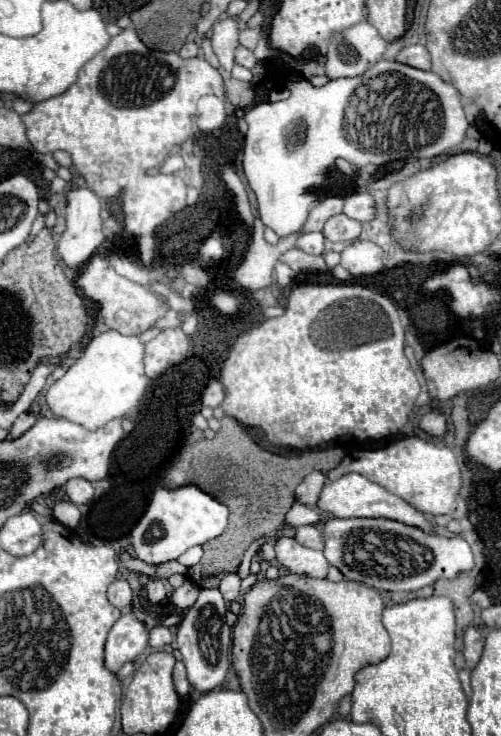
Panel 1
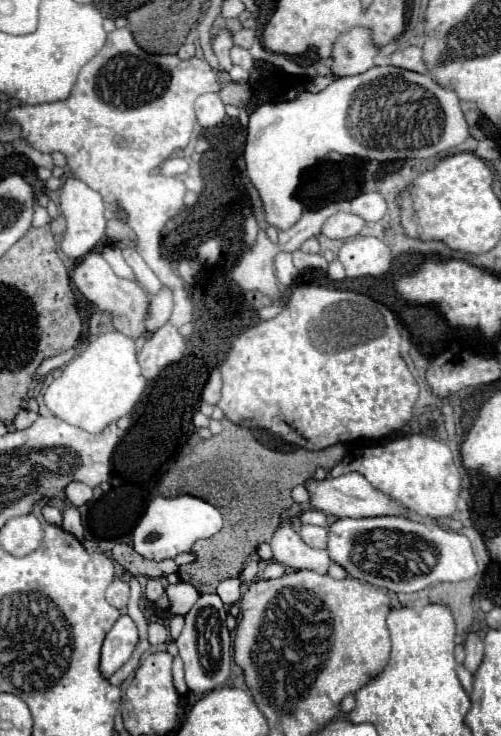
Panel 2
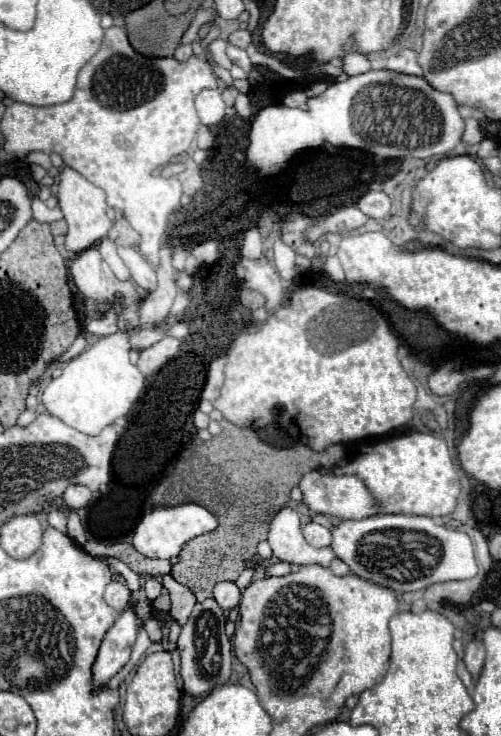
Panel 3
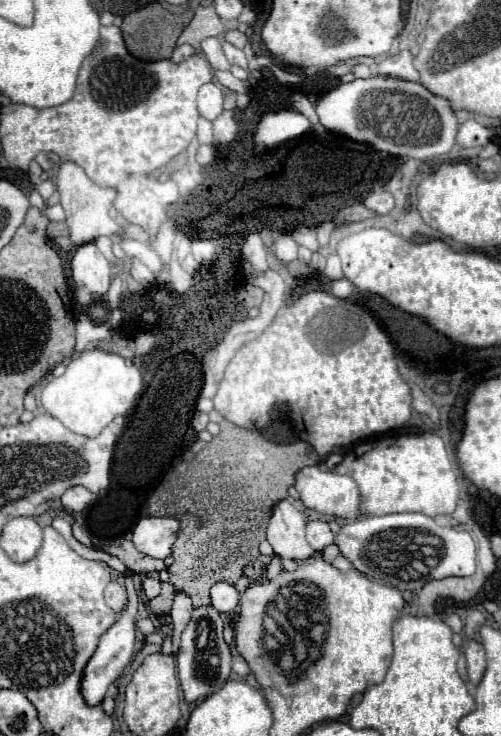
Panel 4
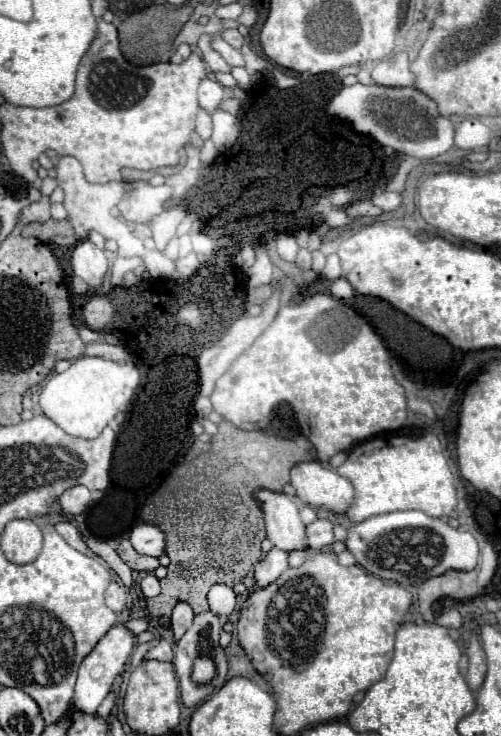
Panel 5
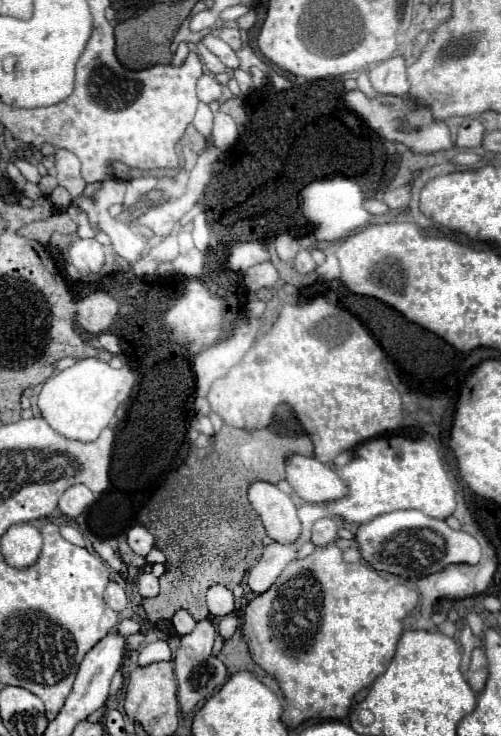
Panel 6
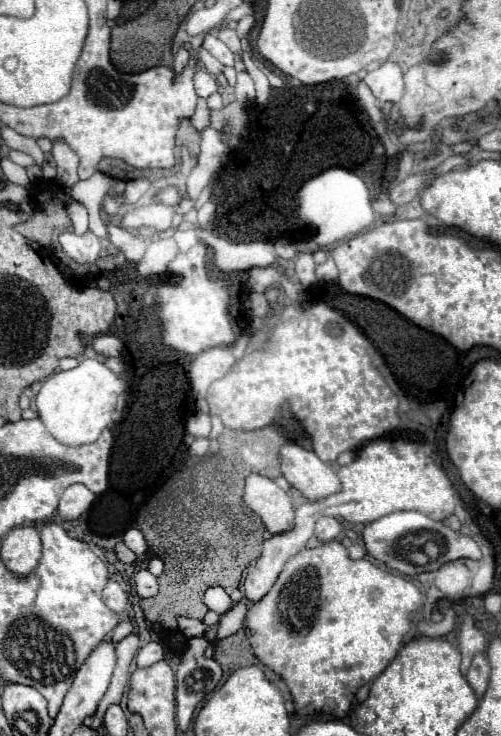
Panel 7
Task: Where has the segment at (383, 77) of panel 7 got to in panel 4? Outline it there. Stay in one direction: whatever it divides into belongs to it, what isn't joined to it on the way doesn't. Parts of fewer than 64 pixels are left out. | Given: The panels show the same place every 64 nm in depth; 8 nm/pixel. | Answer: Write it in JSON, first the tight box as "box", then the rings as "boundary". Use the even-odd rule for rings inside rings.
{"box":[374,50,420,82],"boundary":[[[402,50],[394,56],[388,56],[384,60],[380,60],[374,68],[374,74],[380,76],[396,76],[396,78],[404,78],[404,80],[412,80],[416,82],[420,78],[418,70],[414,68],[414,56],[408,50]]]}

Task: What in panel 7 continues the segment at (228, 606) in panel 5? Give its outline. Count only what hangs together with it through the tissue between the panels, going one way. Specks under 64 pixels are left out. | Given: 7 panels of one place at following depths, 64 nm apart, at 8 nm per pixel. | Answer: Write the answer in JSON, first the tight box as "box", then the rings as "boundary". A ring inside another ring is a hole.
{"box":[204,586,232,614],"boundary":[[[212,586],[212,588],[208,588],[206,590],[206,594],[204,594],[204,604],[212,610],[212,612],[216,612],[216,614],[226,614],[230,608],[232,608],[232,600],[230,600],[230,596],[228,596],[228,592],[224,590],[224,588],[220,588],[220,586]]]}

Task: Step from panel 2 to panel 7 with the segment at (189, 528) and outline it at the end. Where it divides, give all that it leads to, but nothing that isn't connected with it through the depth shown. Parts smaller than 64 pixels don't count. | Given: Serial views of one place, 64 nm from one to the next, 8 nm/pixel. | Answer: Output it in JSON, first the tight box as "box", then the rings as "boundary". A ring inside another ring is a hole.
{"box":[124,528,148,556],"boundary":[[[138,528],[126,530],[126,534],[124,534],[124,544],[126,544],[136,556],[142,556],[142,554],[148,552],[146,538],[144,538],[144,534],[142,534]]]}

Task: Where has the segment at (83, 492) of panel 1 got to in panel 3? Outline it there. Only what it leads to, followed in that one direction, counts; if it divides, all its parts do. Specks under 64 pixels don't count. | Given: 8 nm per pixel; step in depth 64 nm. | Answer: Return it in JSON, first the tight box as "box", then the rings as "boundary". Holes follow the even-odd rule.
{"box":[62,484,92,510],"boundary":[[[70,484],[70,486],[66,488],[66,492],[64,492],[62,498],[64,498],[64,502],[66,502],[68,508],[78,510],[78,508],[84,508],[84,506],[90,502],[92,492],[90,492],[90,488],[86,488],[86,486],[82,486],[82,484]]]}

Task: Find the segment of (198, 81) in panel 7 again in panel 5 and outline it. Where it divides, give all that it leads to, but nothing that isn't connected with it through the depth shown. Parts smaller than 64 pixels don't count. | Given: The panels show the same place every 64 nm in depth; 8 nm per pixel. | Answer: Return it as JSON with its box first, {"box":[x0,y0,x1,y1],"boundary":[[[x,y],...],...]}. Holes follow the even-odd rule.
{"box":[198,78,224,114],"boundary":[[[212,78],[202,80],[202,84],[198,88],[198,102],[200,102],[200,106],[208,114],[214,114],[220,108],[222,100],[224,100],[224,88],[216,80],[212,80]]]}

